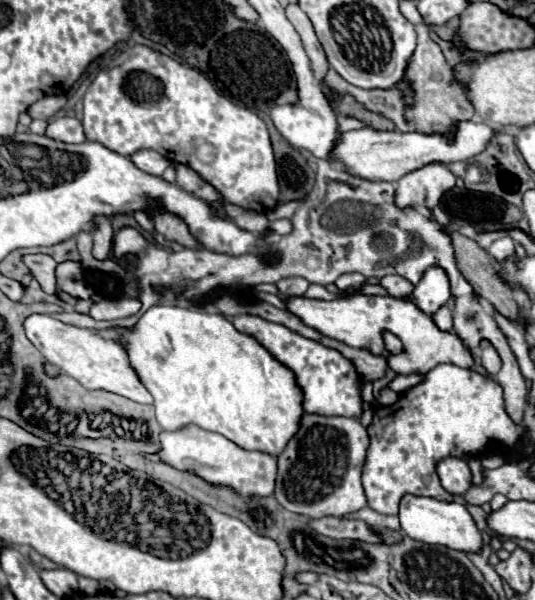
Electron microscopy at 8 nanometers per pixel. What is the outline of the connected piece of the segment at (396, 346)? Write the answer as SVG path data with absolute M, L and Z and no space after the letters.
M383 332L383 344L385 344L385 348L387 348L389 354L401 354L403 352L401 340L397 340L391 332Z

